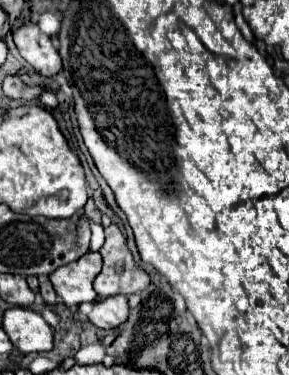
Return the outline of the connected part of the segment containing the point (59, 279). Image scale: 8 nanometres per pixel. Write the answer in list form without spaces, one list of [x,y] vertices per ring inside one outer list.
[[[90,252],[82,256],[78,262],[64,264],[50,274],[56,294],[62,298],[66,306],[80,306],[82,302],[94,302],[96,292],[92,288],[94,278],[102,270],[102,256],[98,252]]]

